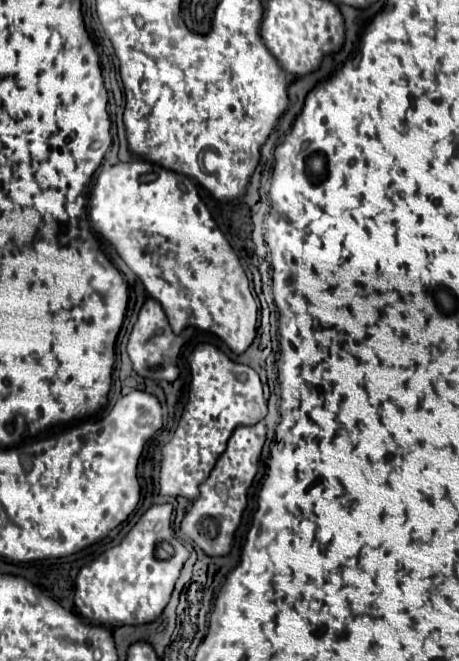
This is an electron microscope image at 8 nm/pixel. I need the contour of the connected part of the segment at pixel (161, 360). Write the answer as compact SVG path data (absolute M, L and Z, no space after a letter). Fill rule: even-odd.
M147 299L145 305L139 311L139 319L131 331L131 337L127 341L127 353L131 357L133 369L141 375L141 377L149 377L149 379L159 379L159 381L175 381L179 375L177 369L177 355L179 349L183 345L183 337L175 335L159 301L155 299Z

